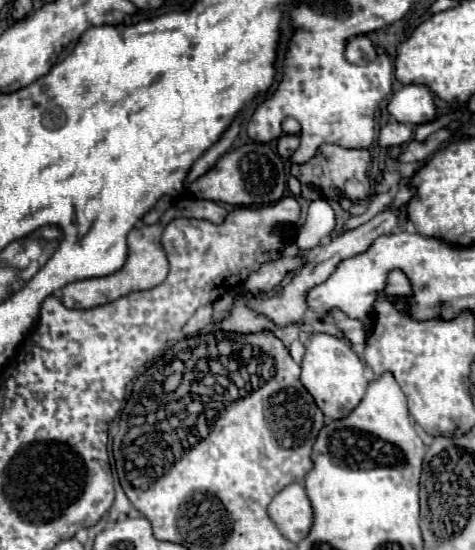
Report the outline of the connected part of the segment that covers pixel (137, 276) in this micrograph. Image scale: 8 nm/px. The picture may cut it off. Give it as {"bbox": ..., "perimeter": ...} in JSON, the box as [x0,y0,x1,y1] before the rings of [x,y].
{"bbox":[61,221,169,309],"perimeter":[[[159,221],[155,225],[135,227],[127,237],[129,255],[127,255],[125,267],[121,267],[119,271],[115,271],[109,276],[99,277],[99,279],[83,279],[83,281],[73,281],[71,285],[65,285],[63,297],[61,297],[63,305],[69,309],[89,309],[89,307],[97,307],[97,305],[115,301],[131,291],[145,291],[145,289],[153,289],[153,287],[161,285],[169,273],[169,261],[167,261],[167,255],[163,253],[163,245],[161,245],[163,229],[165,229],[165,221]]]}

